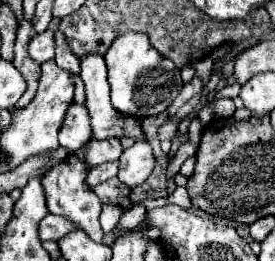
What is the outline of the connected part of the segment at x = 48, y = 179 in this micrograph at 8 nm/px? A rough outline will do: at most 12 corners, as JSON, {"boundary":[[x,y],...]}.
{"boundary":[[68,155],[42,177],[46,207],[102,243],[88,165]]}

